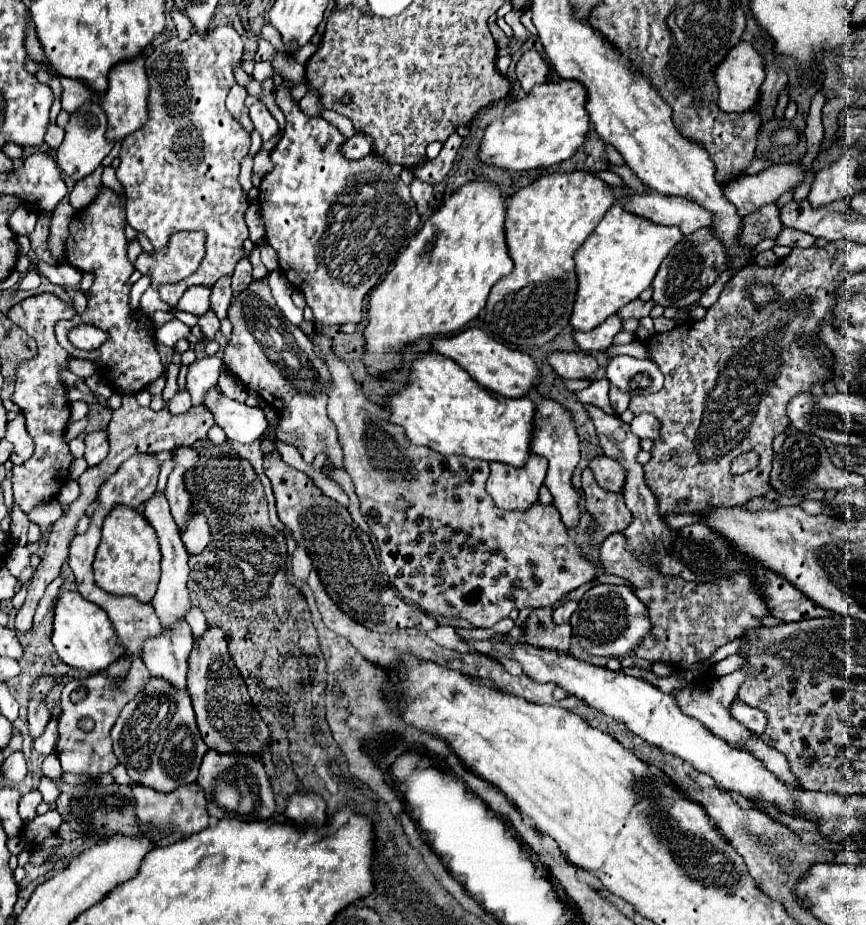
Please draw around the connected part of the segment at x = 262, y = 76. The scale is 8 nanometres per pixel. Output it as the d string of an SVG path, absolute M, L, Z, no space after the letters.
M256 62L256 64L254 64L254 74L252 74L252 78L258 80L258 82L264 82L264 80L272 78L272 72L274 72L274 68L272 68L270 62Z

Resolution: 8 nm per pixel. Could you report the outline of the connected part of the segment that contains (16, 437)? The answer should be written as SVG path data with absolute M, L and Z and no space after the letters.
M16 414L16 418L12 422L8 422L6 440L14 444L14 450L12 450L12 456L10 456L10 460L14 464L22 464L32 456L34 440L26 430L26 418L22 414Z

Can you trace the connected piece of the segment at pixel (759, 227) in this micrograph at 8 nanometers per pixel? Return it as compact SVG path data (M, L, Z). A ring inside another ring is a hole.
M768 204L762 208L762 212L754 212L742 220L742 230L738 234L738 240L742 246L754 248L766 238L776 238L782 230L782 222L778 216L776 204Z

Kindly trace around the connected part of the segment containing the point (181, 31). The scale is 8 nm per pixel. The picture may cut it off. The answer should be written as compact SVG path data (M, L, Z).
M174 8L174 10L172 10L172 20L174 20L174 24L176 24L178 36L188 38L188 36L192 34L192 22L190 22L190 18L188 18L186 14L180 12L180 8Z

